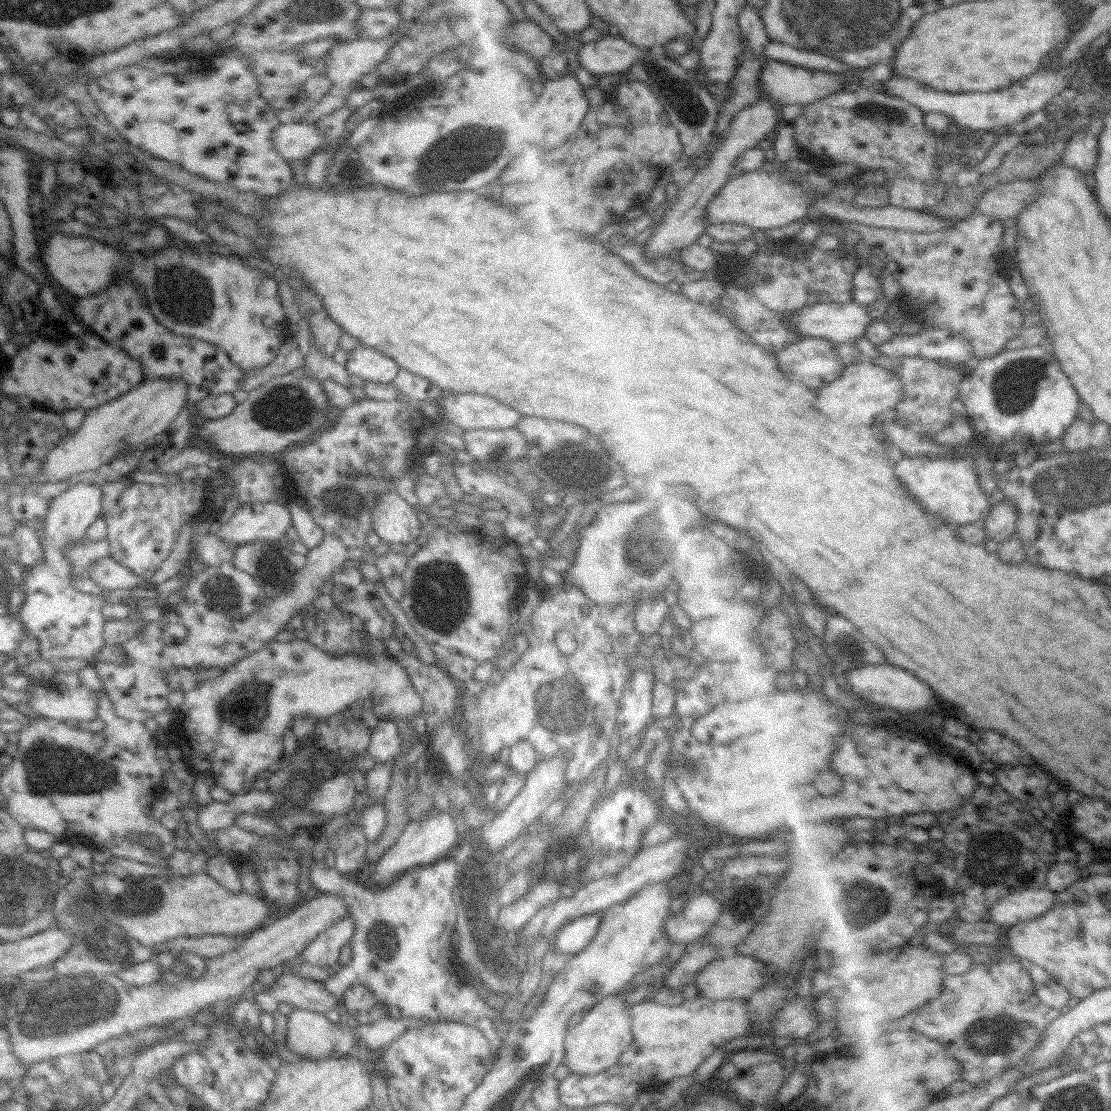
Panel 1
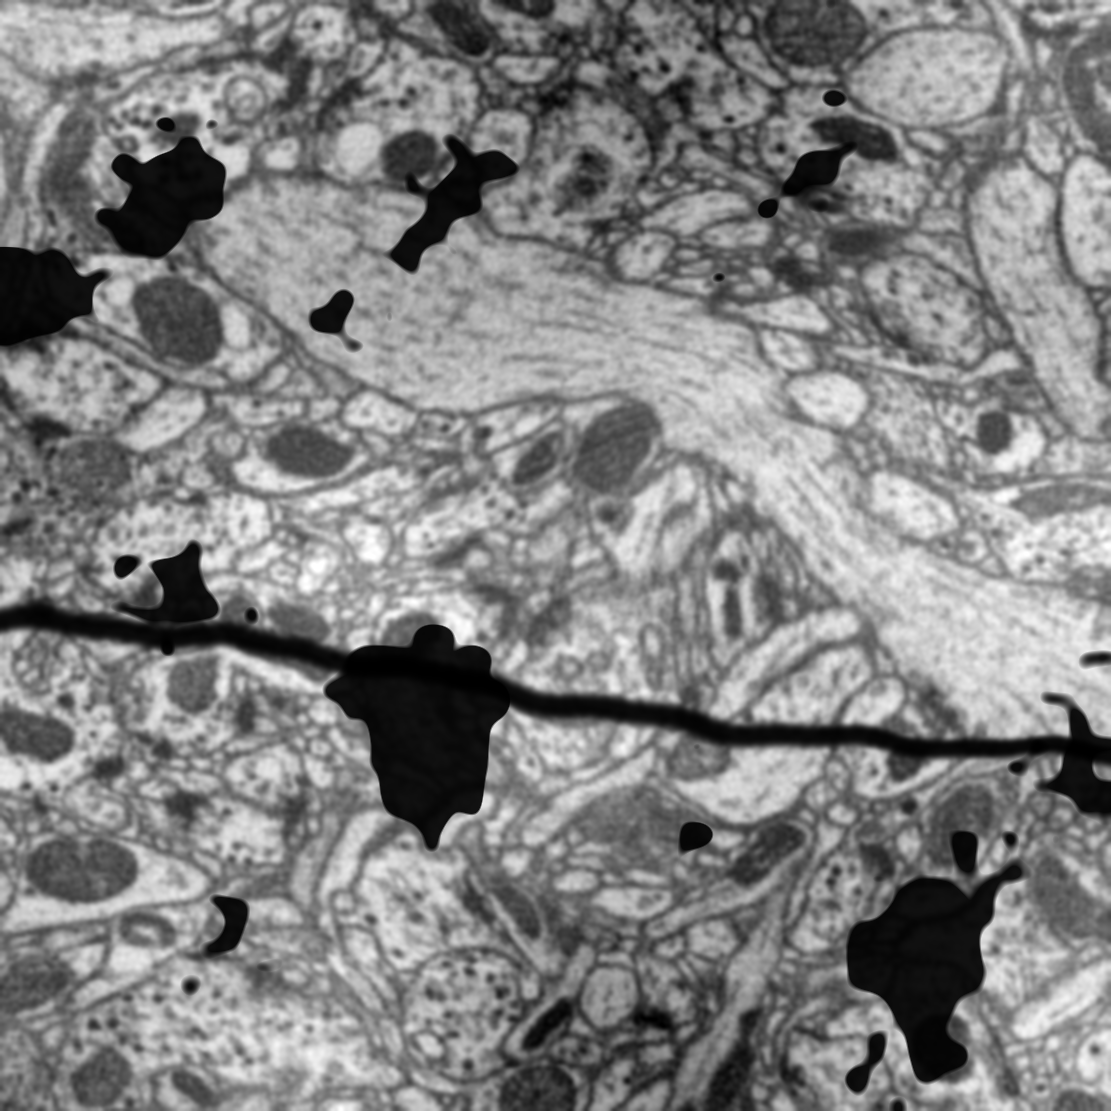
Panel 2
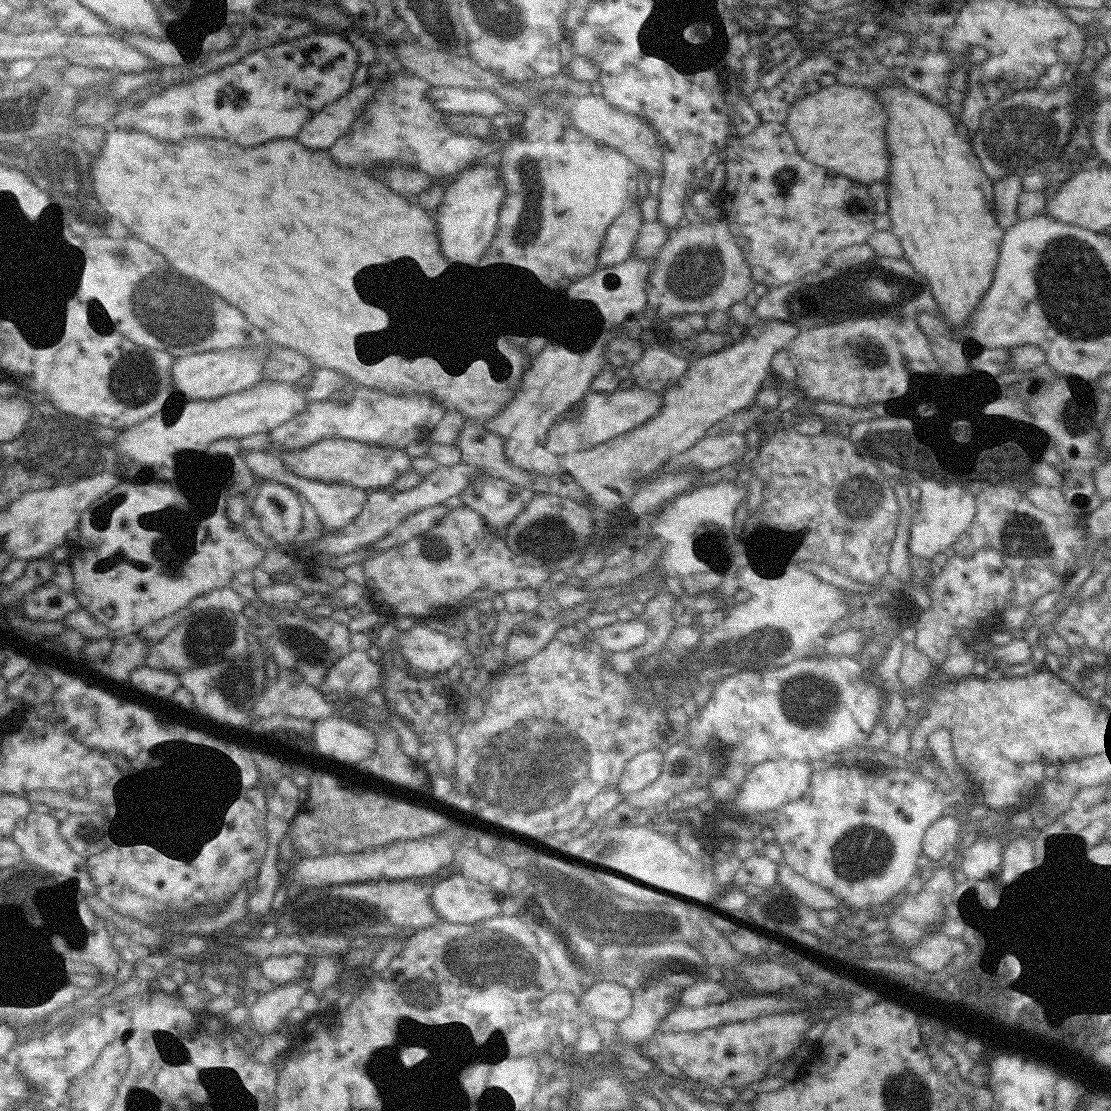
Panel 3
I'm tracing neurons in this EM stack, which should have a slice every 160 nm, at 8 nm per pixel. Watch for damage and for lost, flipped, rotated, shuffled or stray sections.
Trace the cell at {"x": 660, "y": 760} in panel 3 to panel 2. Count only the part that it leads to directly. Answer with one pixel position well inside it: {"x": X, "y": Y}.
{"x": 751, "y": 675}

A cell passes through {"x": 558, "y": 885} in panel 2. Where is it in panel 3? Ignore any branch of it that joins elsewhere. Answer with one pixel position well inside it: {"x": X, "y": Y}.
{"x": 461, "y": 900}

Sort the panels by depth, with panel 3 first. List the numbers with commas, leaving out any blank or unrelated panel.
3, 2, 1

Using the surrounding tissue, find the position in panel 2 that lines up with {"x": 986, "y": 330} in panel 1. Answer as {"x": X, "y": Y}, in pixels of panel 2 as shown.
{"x": 967, "y": 359}

